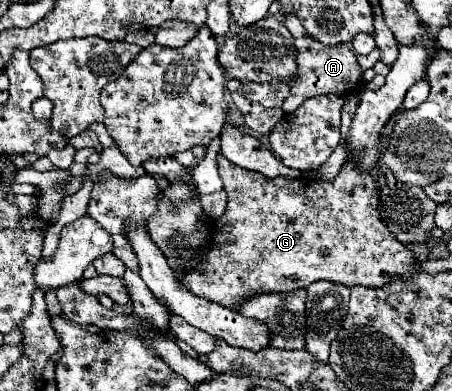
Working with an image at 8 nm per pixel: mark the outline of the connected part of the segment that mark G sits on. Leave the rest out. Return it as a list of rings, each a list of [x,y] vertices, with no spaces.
[[[218,155],[218,175],[224,181],[224,191],[228,193],[226,211],[214,223],[214,241],[210,243],[204,259],[192,273],[180,277],[182,287],[196,297],[238,311],[238,305],[254,295],[288,293],[298,287],[308,287],[320,279],[338,281],[346,287],[378,287],[386,285],[394,273],[420,271],[418,265],[410,265],[414,255],[380,221],[378,187],[374,177],[370,173],[358,171],[350,163],[340,169],[334,181],[320,183],[316,179],[266,179],[260,173],[246,171]]]

